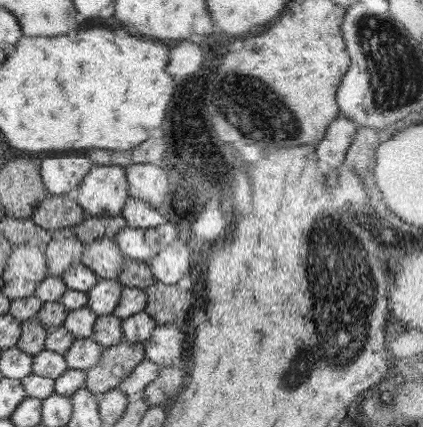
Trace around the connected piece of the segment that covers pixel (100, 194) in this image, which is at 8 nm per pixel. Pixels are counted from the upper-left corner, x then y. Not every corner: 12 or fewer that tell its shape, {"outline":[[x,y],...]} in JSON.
{"outline":[[91,167],[75,192],[88,216],[117,216],[125,168]]}

